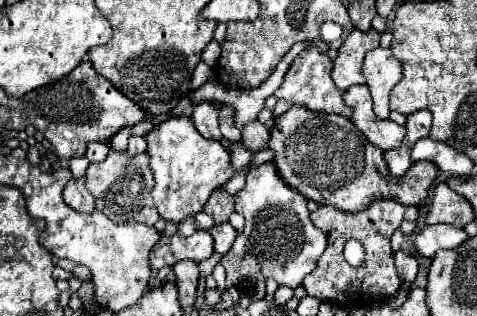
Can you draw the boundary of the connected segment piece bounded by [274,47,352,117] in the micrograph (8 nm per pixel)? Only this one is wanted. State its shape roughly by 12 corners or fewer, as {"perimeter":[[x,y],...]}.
{"perimeter":[[316,47],[298,53],[274,95],[310,111],[350,117]]}

